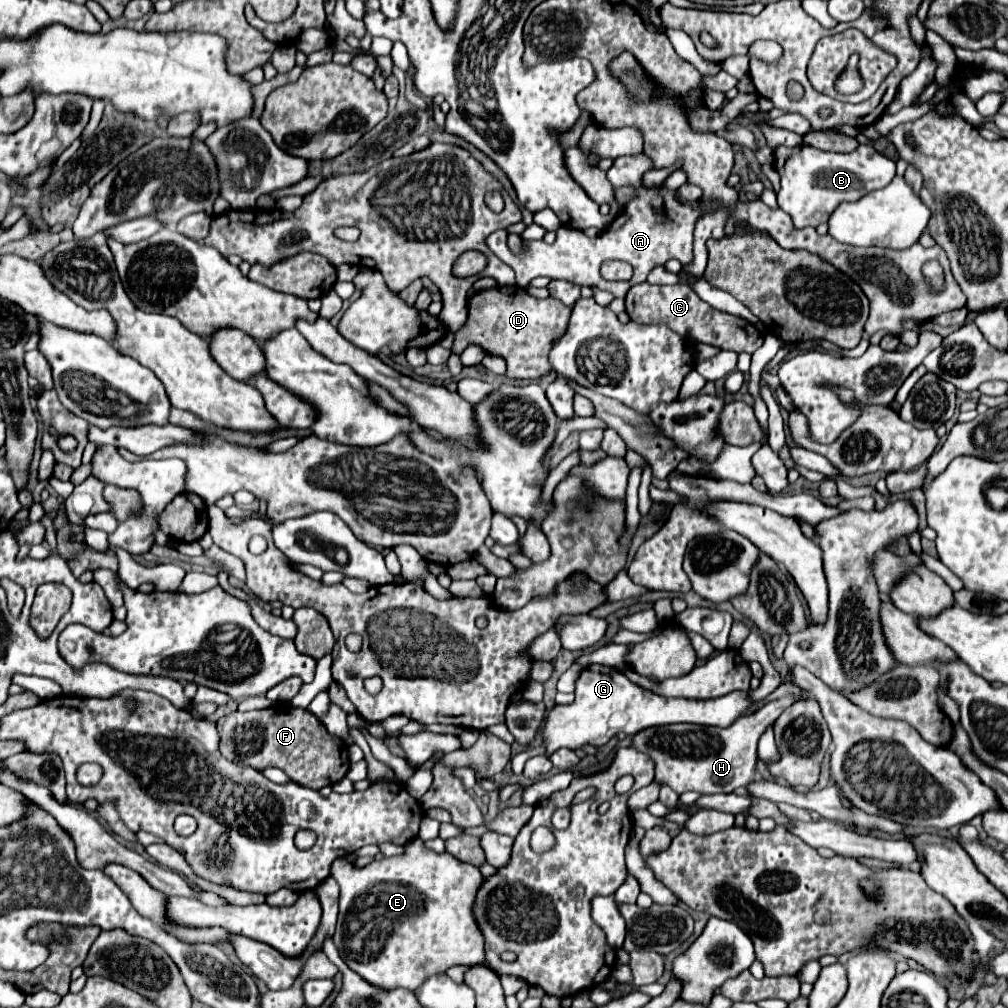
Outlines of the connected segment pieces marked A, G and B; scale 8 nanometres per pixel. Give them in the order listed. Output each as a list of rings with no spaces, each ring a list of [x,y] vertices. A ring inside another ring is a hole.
[[[625,155],[613,161],[611,169],[607,171],[607,179],[615,185],[635,185],[639,191],[639,199],[633,199],[627,203],[623,213],[597,237],[587,237],[583,231],[559,227],[557,239],[553,245],[547,245],[545,241],[525,241],[527,251],[523,255],[511,255],[507,247],[507,231],[499,229],[487,237],[489,249],[507,263],[515,275],[517,285],[527,287],[531,279],[535,277],[549,277],[549,279],[565,279],[573,281],[577,285],[597,285],[603,291],[613,293],[615,297],[625,297],[629,287],[643,283],[649,275],[649,271],[655,265],[663,265],[667,259],[679,259],[683,265],[691,261],[691,239],[693,239],[693,227],[695,227],[695,215],[703,211],[703,203],[683,203],[677,197],[677,191],[669,191],[663,187],[643,187],[641,175],[653,169],[651,159],[647,155]],[[609,259],[627,261],[633,267],[633,277],[629,281],[607,281],[601,279],[601,263]]]
[[[589,665],[585,667],[575,681],[575,701],[571,705],[557,705],[543,727],[543,737],[547,745],[547,755],[559,747],[577,749],[585,743],[605,745],[613,735],[623,731],[633,735],[643,727],[669,725],[669,723],[697,723],[697,725],[715,725],[727,727],[739,719],[747,709],[757,703],[749,699],[747,691],[733,691],[719,699],[683,699],[683,697],[665,697],[651,689],[645,689],[629,681],[621,671],[607,665]],[[613,713],[619,713],[619,725],[613,725]]]
[[[779,145],[773,149],[773,167],[781,177],[781,191],[777,193],[777,201],[779,207],[789,213],[789,217],[793,219],[795,227],[817,227],[821,223],[827,223],[831,211],[843,203],[843,201],[857,201],[863,195],[867,195],[869,191],[887,187],[893,177],[895,177],[895,161],[891,161],[889,157],[885,157],[883,153],[875,151],[871,145],[861,145],[851,153],[827,153],[809,145],[799,145],[799,147],[785,147]]]

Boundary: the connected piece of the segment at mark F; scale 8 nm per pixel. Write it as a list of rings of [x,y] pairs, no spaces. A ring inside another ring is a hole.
[[[269,707],[261,711],[231,713],[217,721],[217,731],[221,737],[219,751],[225,759],[237,761],[239,765],[249,765],[257,771],[279,767],[295,783],[309,789],[333,785],[349,771],[347,745],[329,735],[325,725],[313,713],[303,709],[287,707],[287,711],[283,711],[279,707]]]

